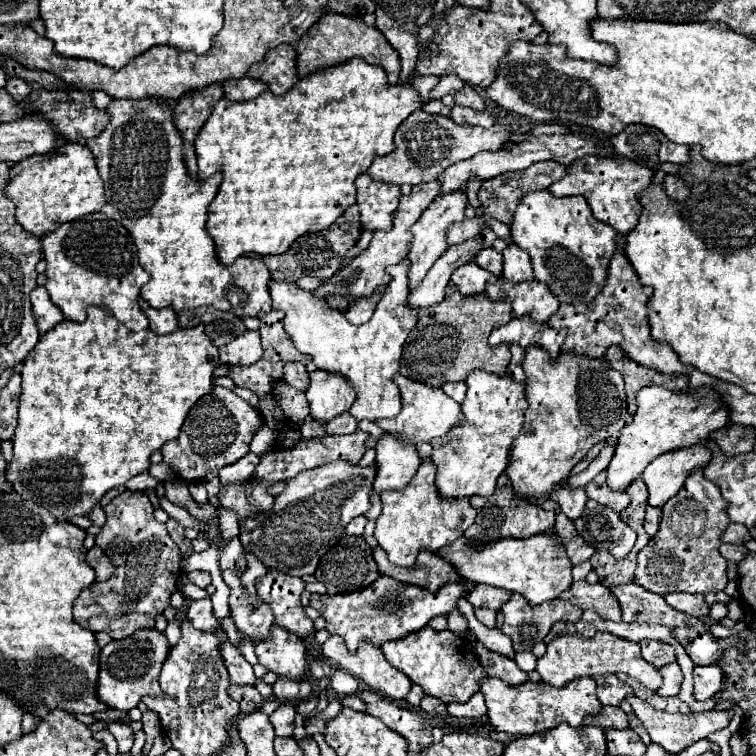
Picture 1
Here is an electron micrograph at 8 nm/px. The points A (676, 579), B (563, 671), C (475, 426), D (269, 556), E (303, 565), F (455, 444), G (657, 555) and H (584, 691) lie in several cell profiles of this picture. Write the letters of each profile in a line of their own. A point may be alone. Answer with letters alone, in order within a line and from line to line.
A G
B
C F
D E
H

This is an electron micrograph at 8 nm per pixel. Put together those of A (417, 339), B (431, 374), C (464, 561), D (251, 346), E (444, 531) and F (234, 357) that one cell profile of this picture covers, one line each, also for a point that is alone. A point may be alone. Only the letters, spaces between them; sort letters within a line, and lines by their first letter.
A B
C
D F
E

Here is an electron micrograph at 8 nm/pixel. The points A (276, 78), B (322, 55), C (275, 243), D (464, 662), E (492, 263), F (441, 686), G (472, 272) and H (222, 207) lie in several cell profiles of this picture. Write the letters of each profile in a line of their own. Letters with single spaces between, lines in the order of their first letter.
A
B
C H
D F
E
G

